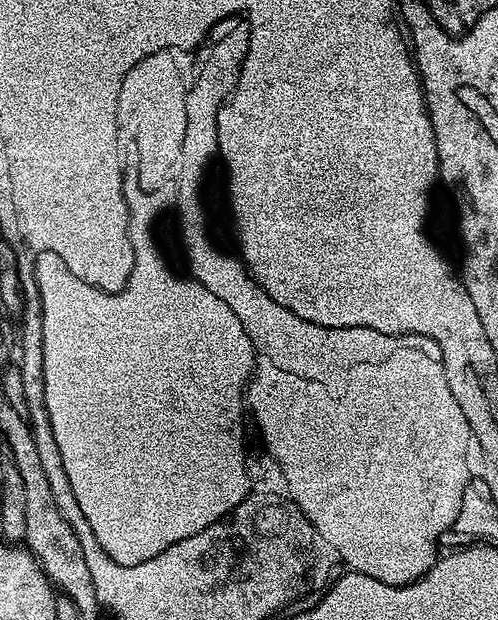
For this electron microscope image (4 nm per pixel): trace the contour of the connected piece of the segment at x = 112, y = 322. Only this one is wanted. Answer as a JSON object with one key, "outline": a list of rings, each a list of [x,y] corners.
{"outline":[[[131,206],[131,232],[135,232],[135,256],[134,258],[143,258],[143,262],[147,260],[147,256],[139,254],[139,252],[147,252],[151,254],[151,262],[155,262],[155,288],[149,288],[149,284],[139,284],[139,276],[143,270],[143,262],[137,263],[139,268],[135,268],[135,273],[130,278],[130,287],[126,287],[126,291],[122,295],[100,295],[99,292],[92,291],[91,288],[84,287],[79,284],[79,280],[75,280],[73,270],[69,270],[65,266],[64,260],[59,260],[59,256],[42,256],[39,260],[39,284],[43,289],[43,300],[46,300],[47,312],[47,352],[44,358],[44,406],[48,411],[48,420],[52,426],[53,438],[56,439],[57,450],[60,451],[61,462],[63,463],[63,472],[69,478],[69,486],[73,486],[73,494],[77,498],[77,504],[83,504],[83,512],[87,512],[87,517],[91,519],[91,524],[95,524],[95,532],[99,532],[99,540],[103,540],[103,548],[107,548],[107,552],[111,552],[111,560],[120,565],[130,565],[135,560],[141,562],[149,561],[149,558],[157,558],[157,554],[161,554],[165,550],[169,550],[169,546],[174,543],[182,542],[185,538],[193,538],[193,534],[201,534],[201,530],[205,530],[209,526],[215,524],[215,516],[228,517],[231,515],[231,504],[235,504],[235,500],[239,500],[239,496],[243,496],[243,488],[247,487],[247,480],[243,480],[243,447],[239,441],[239,391],[243,388],[243,380],[247,380],[247,368],[251,368],[251,346],[253,342],[249,338],[249,334],[245,334],[245,326],[241,326],[241,318],[237,318],[237,314],[233,314],[233,310],[229,310],[229,306],[225,306],[225,302],[221,302],[221,298],[217,298],[217,294],[213,294],[204,288],[202,284],[191,282],[182,275],[178,276],[168,267],[168,261],[162,254],[157,241],[155,241],[155,233],[157,233],[157,216],[161,210],[159,206]]]}

